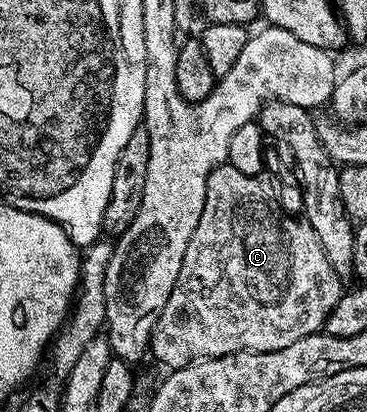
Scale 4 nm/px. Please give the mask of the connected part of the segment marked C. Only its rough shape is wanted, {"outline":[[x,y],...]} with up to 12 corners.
{"outline":[[210,171],[158,323],[169,370],[282,351],[342,292],[263,176]]}

